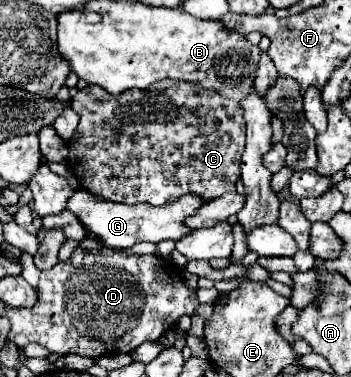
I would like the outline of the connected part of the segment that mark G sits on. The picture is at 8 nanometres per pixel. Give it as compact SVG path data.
M76 190L72 200L68 202L68 210L72 210L78 220L82 222L84 230L90 238L100 240L106 248L130 248L138 242L160 242L160 240L180 240L180 236L186 236L190 228L184 228L184 218L192 216L202 204L208 200L196 200L196 196L182 196L180 200L174 200L164 206L150 206L150 204L118 204L118 202L106 202L98 200L86 190Z

